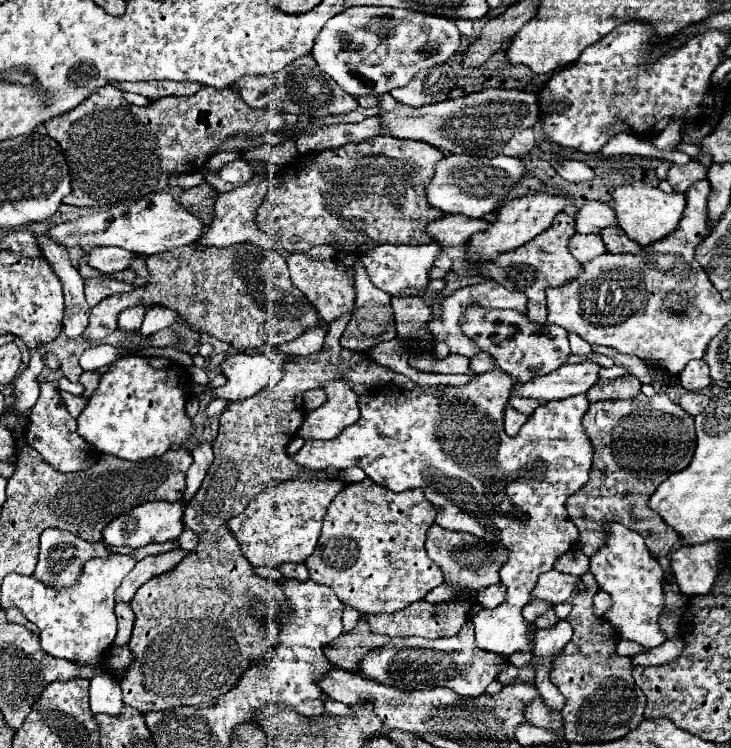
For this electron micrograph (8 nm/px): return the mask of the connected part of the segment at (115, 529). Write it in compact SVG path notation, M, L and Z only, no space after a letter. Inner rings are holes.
M147 502L141 504L117 520L107 524L103 530L103 542L111 546L147 546L151 542L169 542L183 532L183 504L181 502Z

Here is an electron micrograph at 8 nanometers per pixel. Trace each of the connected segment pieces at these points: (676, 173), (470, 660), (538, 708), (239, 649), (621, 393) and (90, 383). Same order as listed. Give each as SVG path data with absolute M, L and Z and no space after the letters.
M691 160L685 166L671 164L669 174L667 174L667 182L673 186L675 192L687 192L697 180L703 180L705 176L707 176L707 168L701 162Z
M469 620L457 636L451 638L391 638L385 646L371 650L357 666L355 674L399 690L429 690L445 686L459 696L479 696L493 682L507 656L479 650L475 645L474 625Z
M541 698L533 700L533 702L527 706L527 720L529 720L533 726L541 726L541 728L557 730L557 732L563 730L561 714L551 714L549 708L543 704Z
M347 312L347 316L329 324L325 344L319 352L309 356L289 356L285 360L287 364L283 364L283 378L277 384L259 390L253 398L229 404L221 414L219 434L213 442L215 460L199 492L195 494L195 500L191 500L191 504L185 508L187 510L185 526L193 528L193 532L199 536L199 544L197 548L187 552L187 556L179 562L177 568L161 576L155 576L147 584L143 584L137 590L137 596L133 596L131 600L131 608L135 612L135 626L129 642L133 660L119 678L119 686L123 690L123 702L127 706L139 712L147 712L147 710L169 710L173 706L183 706L183 704L189 704L189 706L213 704L215 696L235 686L243 670L257 656L263 656L263 652L271 652L271 644L275 644L279 634L279 624L275 624L275 620L267 620L267 630L261 630L263 624L259 624L259 620L251 620L251 610L249 610L251 596L259 596L261 600L271 602L273 608L283 606L285 596L275 582L263 576L253 574L249 580L241 578L243 574L247 574L247 562L239 548L239 542L235 540L233 532L227 526L227 520L231 516L241 514L247 508L249 500L253 500L259 492L263 492L263 488L267 488L269 482L291 480L295 474L303 472L303 468L299 468L293 460L289 460L289 456L285 454L285 446L293 438L297 426L303 420L305 390L325 388L325 384L335 380L337 376L347 378L350 384L367 384L372 388L379 388L395 378L395 372L391 368L369 360L367 354L351 352L339 346L339 336L341 336L341 330L345 330L347 326L349 316L351 314Z
M627 374L623 378L615 380L597 380L597 384L587 392L589 402L599 402L599 400L627 400L627 398L637 398L641 394L641 382Z
M83 372L81 374L81 380L79 380L81 384L83 384L83 396L85 398L89 398L91 396L91 392L97 388L97 384L99 384L99 374L95 374L95 372Z

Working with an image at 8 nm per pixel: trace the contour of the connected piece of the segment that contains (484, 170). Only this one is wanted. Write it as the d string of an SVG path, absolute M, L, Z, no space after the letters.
M447 154L435 168L435 176L427 186L427 200L431 206L441 208L447 214L465 214L471 218L485 218L495 212L505 196L527 174L527 166L519 158L495 156L477 158L467 154Z

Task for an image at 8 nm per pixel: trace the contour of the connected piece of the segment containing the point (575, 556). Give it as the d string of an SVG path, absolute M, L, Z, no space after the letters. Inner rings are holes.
M573 548L573 552L563 554L563 556L555 562L555 568L557 568L559 572L583 576L583 574L589 570L589 558L587 558L579 548Z

